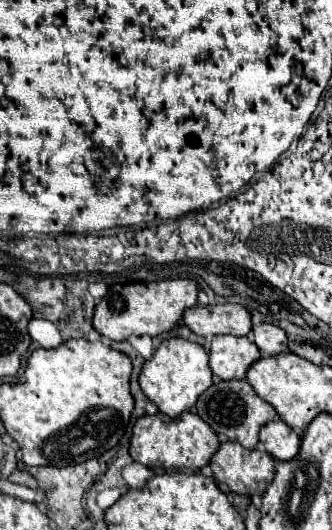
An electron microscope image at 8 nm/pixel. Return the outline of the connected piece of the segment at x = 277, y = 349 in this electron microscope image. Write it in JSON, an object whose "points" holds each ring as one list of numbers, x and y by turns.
{"points":[[270,323,254,325,252,333,254,333,254,343,258,345,260,353,268,353,268,355,288,353,286,333,278,325,270,325]]}

